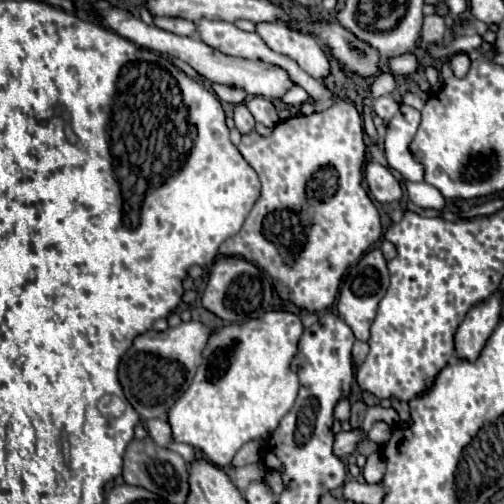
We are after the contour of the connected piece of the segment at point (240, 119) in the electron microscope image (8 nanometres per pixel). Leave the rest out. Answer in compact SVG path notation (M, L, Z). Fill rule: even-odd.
M244 104L234 108L234 122L236 122L236 128L240 130L240 134L250 134L254 130L254 116L248 112L248 108Z

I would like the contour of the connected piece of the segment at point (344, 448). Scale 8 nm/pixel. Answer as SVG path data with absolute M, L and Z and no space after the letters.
M362 430L340 432L334 440L334 456L350 456L362 438L364 438Z

